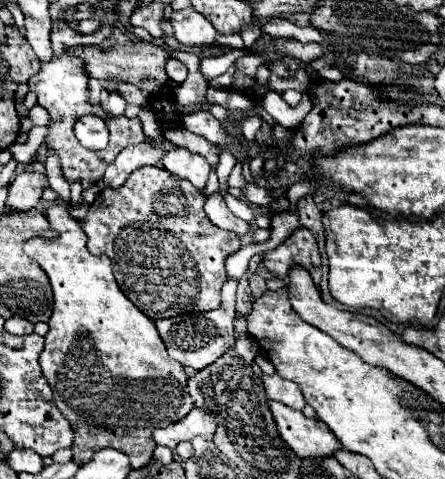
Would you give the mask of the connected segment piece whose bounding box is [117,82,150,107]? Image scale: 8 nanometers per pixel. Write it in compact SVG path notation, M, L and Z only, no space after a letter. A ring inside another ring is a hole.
M119 83L117 91L127 100L128 104L136 104L143 107L149 100L150 95L145 95L141 89L134 84Z

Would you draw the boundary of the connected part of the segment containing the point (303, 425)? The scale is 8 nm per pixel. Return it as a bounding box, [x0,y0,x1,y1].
[269,400,341,458]

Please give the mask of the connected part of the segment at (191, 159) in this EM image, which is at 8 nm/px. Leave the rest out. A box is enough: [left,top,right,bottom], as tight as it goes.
[163,148,211,190]

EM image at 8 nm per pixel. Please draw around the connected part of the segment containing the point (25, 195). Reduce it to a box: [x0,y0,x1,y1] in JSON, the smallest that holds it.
[5,168,47,210]

